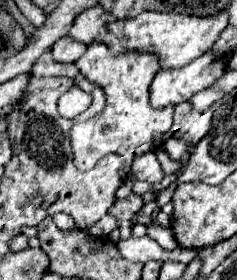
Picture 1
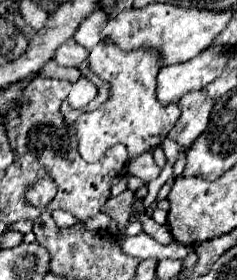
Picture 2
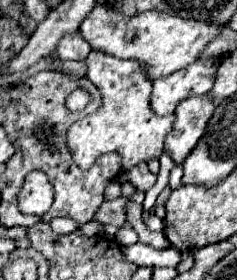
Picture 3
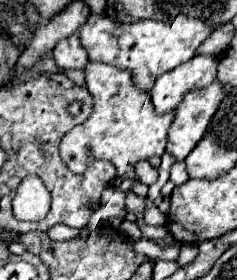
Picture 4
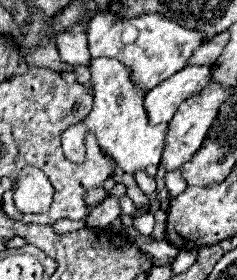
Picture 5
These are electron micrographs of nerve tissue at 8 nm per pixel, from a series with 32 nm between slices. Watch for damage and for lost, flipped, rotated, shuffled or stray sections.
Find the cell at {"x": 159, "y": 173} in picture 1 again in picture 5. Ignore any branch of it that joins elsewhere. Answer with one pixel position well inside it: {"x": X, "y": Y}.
{"x": 147, "y": 185}

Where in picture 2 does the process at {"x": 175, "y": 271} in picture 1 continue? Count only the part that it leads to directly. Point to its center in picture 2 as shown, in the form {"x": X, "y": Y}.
{"x": 168, "y": 269}

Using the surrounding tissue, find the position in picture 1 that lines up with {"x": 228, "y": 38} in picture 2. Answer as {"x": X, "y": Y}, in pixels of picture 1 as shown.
{"x": 219, "y": 48}

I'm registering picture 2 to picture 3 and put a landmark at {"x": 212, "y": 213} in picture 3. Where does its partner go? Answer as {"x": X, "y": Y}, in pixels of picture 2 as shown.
{"x": 215, "y": 206}

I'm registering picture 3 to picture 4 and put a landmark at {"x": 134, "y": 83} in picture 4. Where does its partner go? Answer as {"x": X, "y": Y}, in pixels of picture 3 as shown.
{"x": 137, "y": 76}

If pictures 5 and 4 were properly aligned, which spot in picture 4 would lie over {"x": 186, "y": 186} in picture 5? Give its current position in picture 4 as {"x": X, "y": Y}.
{"x": 189, "y": 179}

